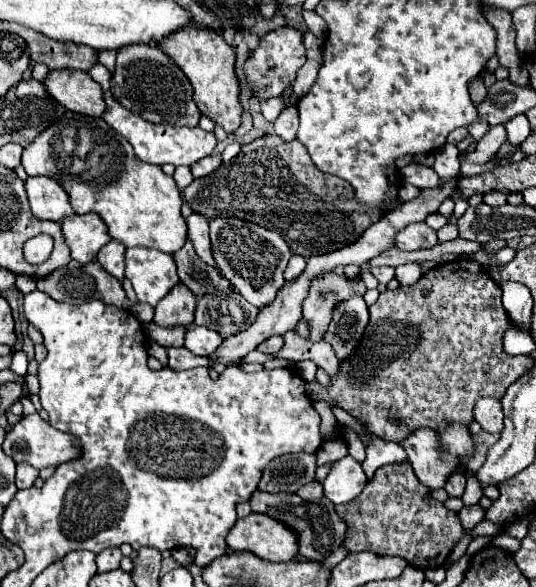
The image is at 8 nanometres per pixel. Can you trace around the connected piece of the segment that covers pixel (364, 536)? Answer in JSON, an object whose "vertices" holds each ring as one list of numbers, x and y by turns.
{"vertices":[[408,462,378,468,364,490,354,500,336,506,336,512,346,524,342,548,348,552,368,550,378,556,398,556,420,570,444,566,452,548,466,534,458,514,430,496,430,488,420,484]]}

